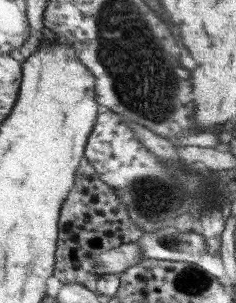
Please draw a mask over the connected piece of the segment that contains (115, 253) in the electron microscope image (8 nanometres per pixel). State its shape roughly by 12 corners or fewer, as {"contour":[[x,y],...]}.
{"contour":[[124,243],[99,254],[98,275],[139,264],[141,247]]}

